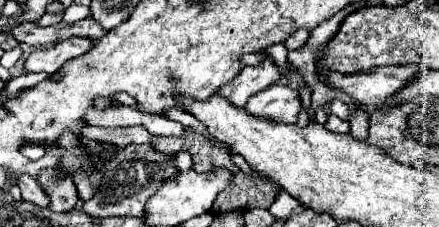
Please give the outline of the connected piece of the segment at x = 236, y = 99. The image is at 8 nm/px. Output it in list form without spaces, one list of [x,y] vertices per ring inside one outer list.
[[[267,57],[257,67],[243,67],[241,73],[237,75],[237,79],[231,85],[221,87],[217,93],[221,93],[221,97],[229,99],[233,105],[243,107],[253,93],[271,87],[279,77],[281,77],[281,73],[279,73],[277,65]]]

